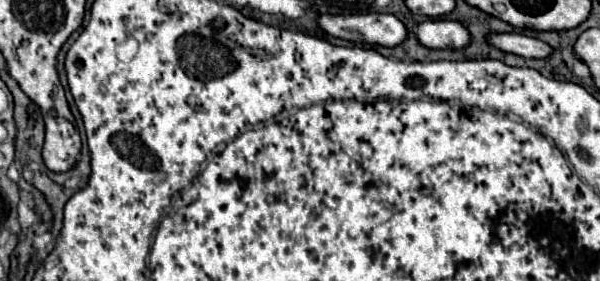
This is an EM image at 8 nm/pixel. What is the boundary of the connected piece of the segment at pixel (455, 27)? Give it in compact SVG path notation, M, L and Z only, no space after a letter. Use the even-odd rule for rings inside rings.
M429 19L419 25L417 39L431 49L463 49L471 45L471 33L459 21Z

